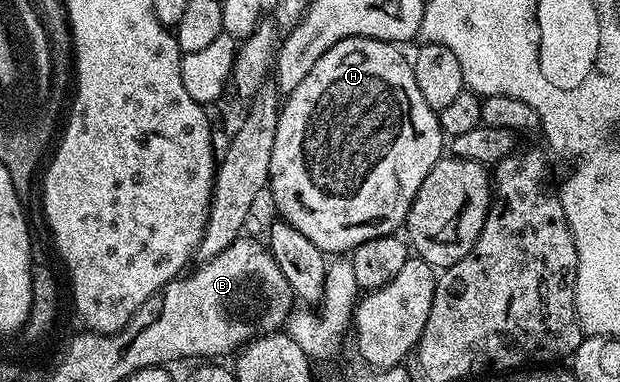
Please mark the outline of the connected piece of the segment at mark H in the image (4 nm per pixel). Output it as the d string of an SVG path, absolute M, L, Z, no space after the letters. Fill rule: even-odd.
M351 37L342 39L326 51L310 67L310 75L298 83L298 87L292 89L288 94L288 102L283 102L278 119L278 131L274 131L274 151L270 151L270 171L268 172L267 188L272 189L272 201L276 204L279 216L290 227L302 231L314 247L318 247L326 255L344 255L349 251L357 249L366 239L378 239L379 237L390 237L397 232L396 229L408 220L408 212L414 203L414 195L418 195L418 187L422 187L422 179L430 175L430 167L438 163L446 149L446 138L440 130L440 119L437 110L422 99L422 91L418 91L418 81L414 79L414 71L409 58L399 53L397 46L391 41L379 41L373 37Z

